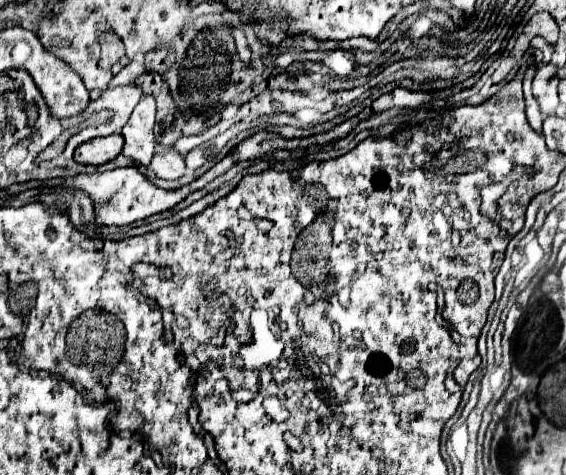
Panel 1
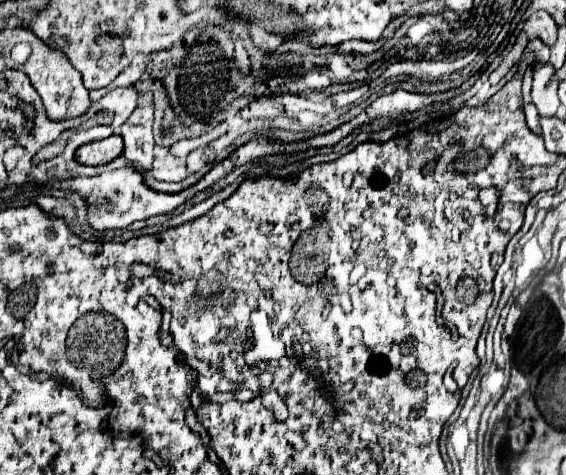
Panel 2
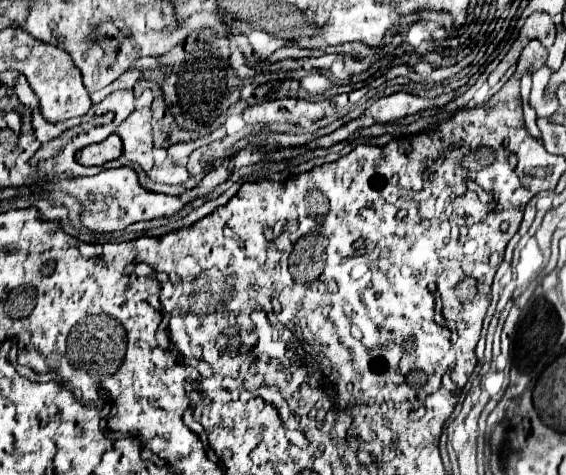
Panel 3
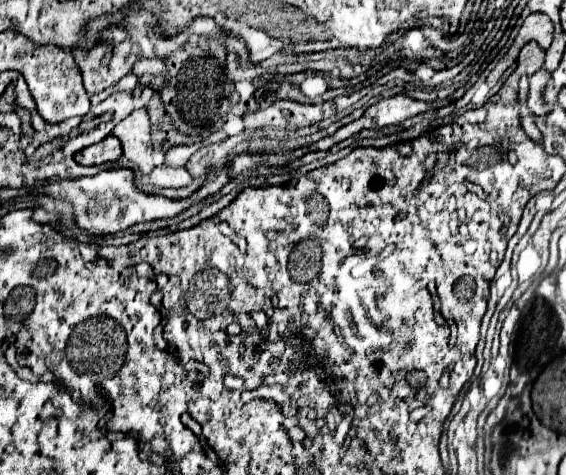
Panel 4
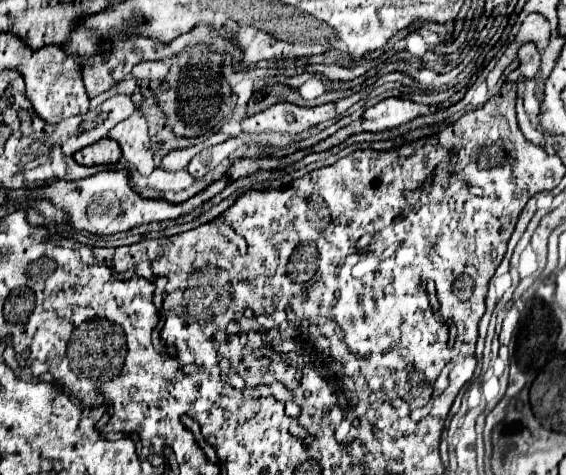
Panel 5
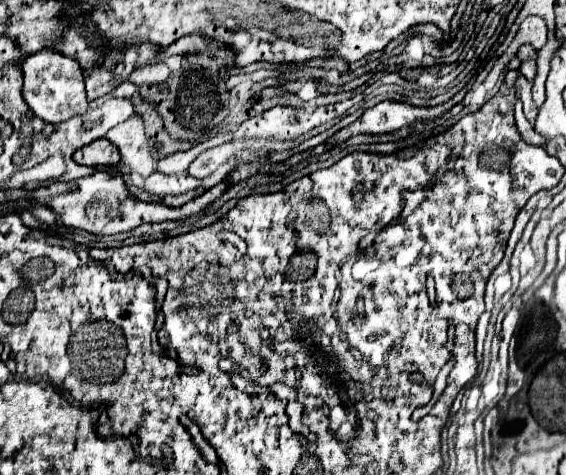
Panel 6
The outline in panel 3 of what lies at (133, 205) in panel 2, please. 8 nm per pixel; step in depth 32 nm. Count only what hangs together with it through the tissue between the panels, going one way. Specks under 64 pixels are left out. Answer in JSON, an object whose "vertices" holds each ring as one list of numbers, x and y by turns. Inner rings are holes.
{"vertices":[[116,168,116,170,104,170,92,178,72,178,72,180,60,180,60,182,52,182,48,186,48,192,64,192,72,198,78,200,78,204,82,206,80,212,80,220,82,226,86,226,92,232,116,232,116,230,124,230,126,226,140,222,140,220,152,220,152,218,162,218,162,216,174,216,176,212,180,212,184,206,188,206,190,202,194,202,200,196,206,196,210,192,214,192,222,182,226,182,228,176,228,168,214,168,212,172,208,172,204,176,204,180,190,192,186,192,184,196,172,198,172,196,164,196,164,194,154,194,148,192,144,188,140,188,138,184,138,176,132,168]]}

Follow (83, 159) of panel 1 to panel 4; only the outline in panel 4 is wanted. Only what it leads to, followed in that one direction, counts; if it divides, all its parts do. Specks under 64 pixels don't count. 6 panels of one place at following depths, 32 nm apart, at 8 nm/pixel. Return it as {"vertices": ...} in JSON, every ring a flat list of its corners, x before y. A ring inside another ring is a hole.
{"vertices":[[108,136,78,154,74,154,74,160,82,166,96,166,96,164,106,164,106,162,116,162,122,156,120,142,114,136]]}

